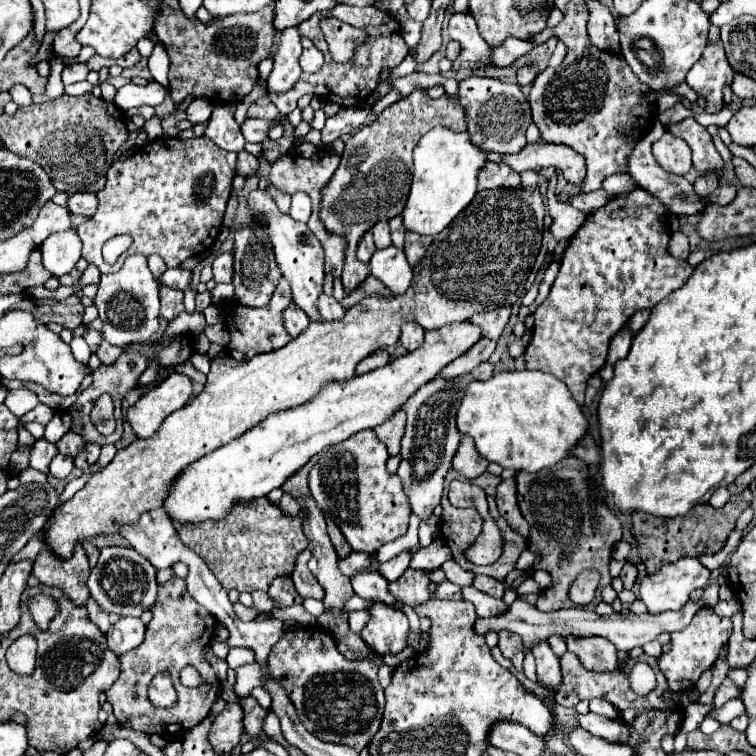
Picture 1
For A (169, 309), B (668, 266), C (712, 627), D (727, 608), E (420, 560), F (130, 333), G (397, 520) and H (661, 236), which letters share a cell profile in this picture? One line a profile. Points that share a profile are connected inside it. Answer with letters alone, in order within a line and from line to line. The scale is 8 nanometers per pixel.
A
B H
C
D
E
F
G

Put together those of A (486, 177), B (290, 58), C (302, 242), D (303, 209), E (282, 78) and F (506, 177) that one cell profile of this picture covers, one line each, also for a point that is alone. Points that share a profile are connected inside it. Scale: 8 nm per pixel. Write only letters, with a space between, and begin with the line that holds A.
A F
B E
C
D

